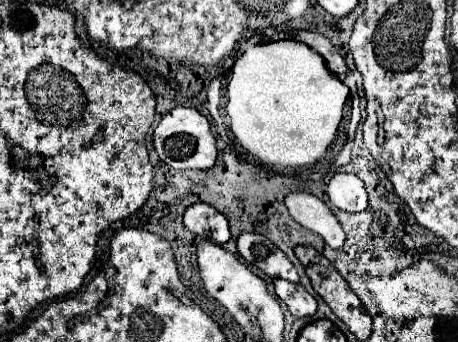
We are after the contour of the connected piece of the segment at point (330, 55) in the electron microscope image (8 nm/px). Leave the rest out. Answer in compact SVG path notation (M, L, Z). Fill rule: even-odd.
M299 29L299 31L293 33L293 39L297 39L297 41L301 41L301 43L309 45L311 49L315 49L315 51L327 61L327 65L333 67L333 73L335 73L335 75L347 73L345 59L339 55L339 51L333 47L333 43L331 43L327 37L319 35L319 33L315 33L315 31L303 31L303 29Z

